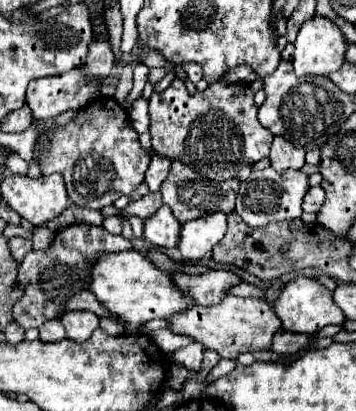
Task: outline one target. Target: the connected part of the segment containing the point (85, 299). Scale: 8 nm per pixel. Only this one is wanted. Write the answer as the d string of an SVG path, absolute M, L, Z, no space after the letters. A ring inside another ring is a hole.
M82 290L82 292L74 294L74 298L66 300L66 306L62 306L62 312L70 312L70 310L90 310L90 312L98 314L100 318L110 316L110 312L104 306L100 306L98 300L94 298L94 294L88 290Z

